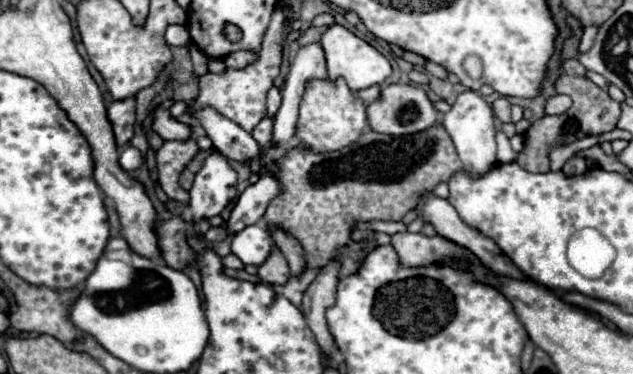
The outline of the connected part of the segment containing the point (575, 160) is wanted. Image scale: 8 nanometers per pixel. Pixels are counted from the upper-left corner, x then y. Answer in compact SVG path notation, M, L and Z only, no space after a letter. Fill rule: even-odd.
M572 156L566 164L564 164L564 168L562 168L568 176L574 176L574 174L582 174L584 170L586 170L586 158L582 158L582 156Z

